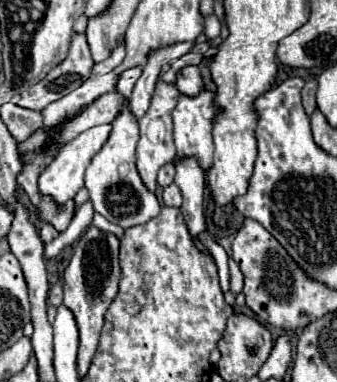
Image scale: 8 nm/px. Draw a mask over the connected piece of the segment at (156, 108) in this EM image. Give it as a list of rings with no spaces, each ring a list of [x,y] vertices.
[[[159,80],[155,84],[155,92],[151,96],[151,106],[147,114],[139,120],[141,128],[141,138],[137,142],[137,170],[143,180],[143,184],[153,192],[157,188],[157,172],[163,164],[173,162],[175,158],[175,144],[173,144],[173,122],[171,122],[171,112],[175,108],[175,102],[179,100],[179,90],[175,84],[167,84]]]

